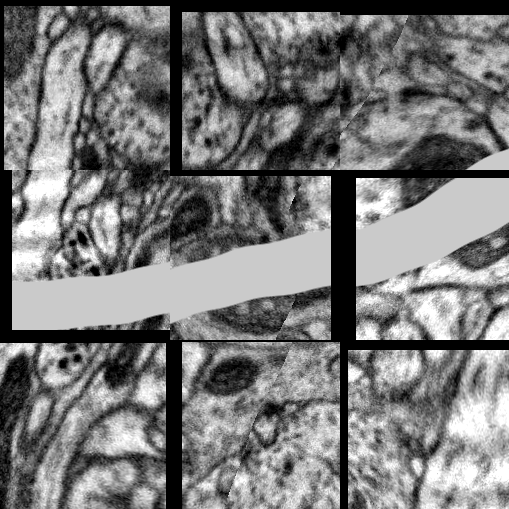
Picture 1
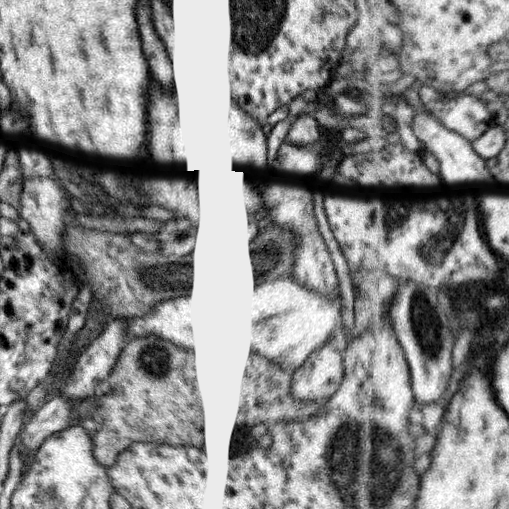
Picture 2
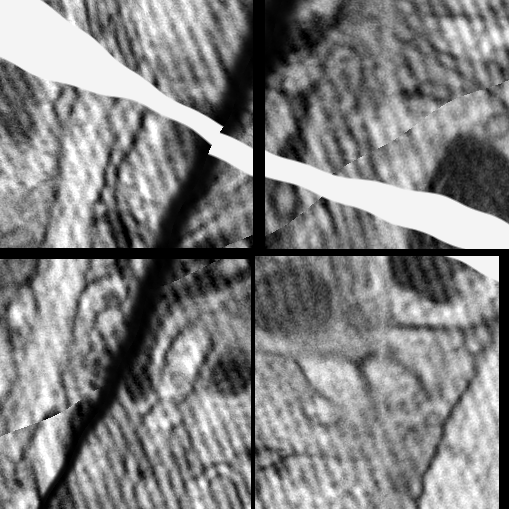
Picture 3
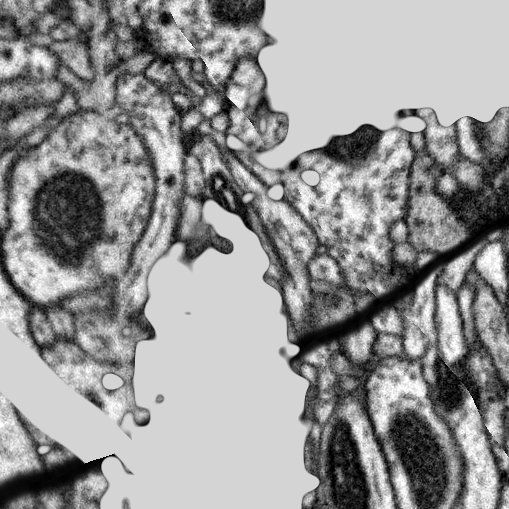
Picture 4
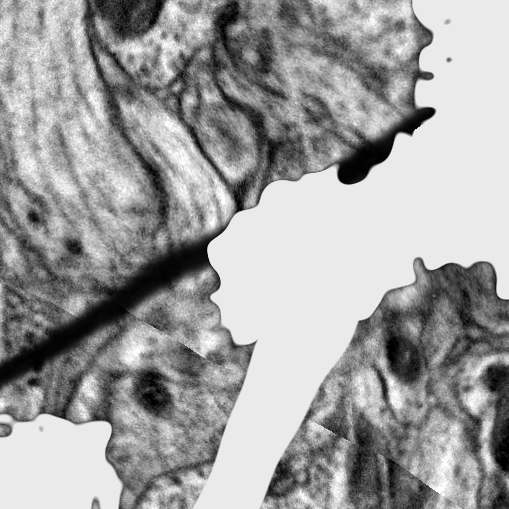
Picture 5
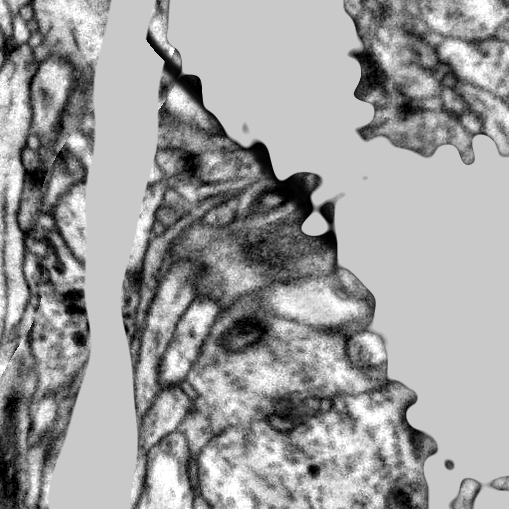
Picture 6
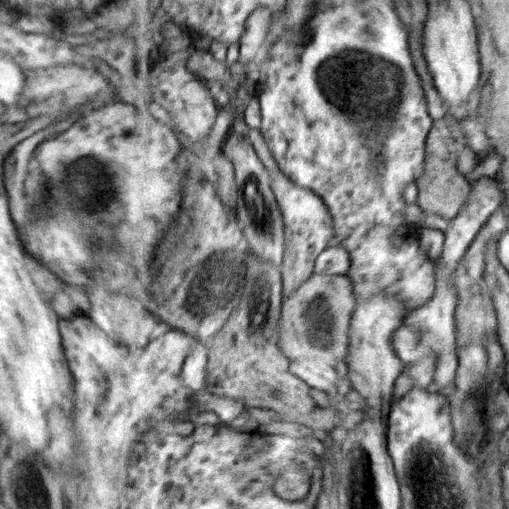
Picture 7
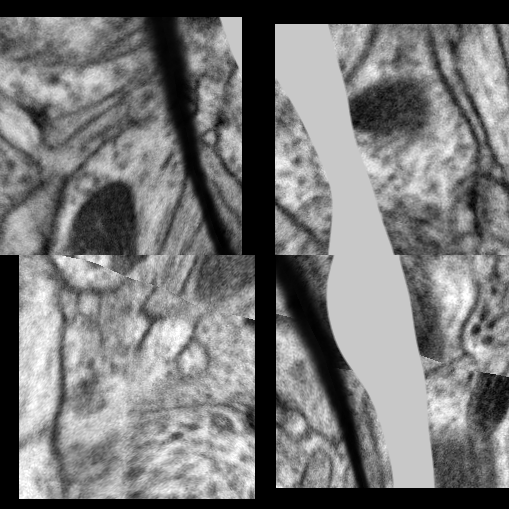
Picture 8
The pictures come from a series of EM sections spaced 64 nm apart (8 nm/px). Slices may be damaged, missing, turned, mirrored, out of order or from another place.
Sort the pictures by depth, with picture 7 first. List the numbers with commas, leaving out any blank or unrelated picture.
7, 4, 8, 3, 1, 6, 2, 5

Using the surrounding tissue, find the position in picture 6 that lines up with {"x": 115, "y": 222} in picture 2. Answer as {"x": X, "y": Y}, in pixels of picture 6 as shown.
{"x": 196, "y": 206}

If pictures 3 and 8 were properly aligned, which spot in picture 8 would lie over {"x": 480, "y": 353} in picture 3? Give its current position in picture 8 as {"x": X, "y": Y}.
{"x": 61, "y": 316}

